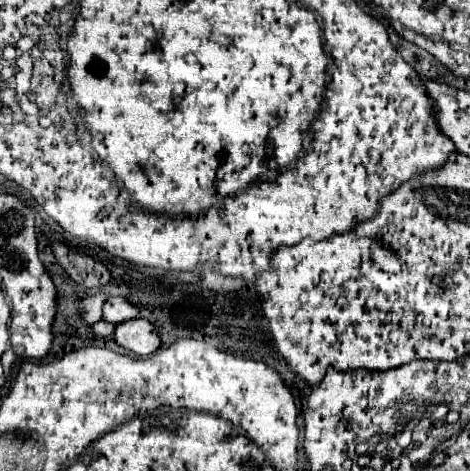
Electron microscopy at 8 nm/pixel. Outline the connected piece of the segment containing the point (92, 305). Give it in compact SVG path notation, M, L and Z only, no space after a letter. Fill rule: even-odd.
M98 293L98 295L90 295L90 297L80 299L80 303L78 303L80 315L82 315L82 319L84 319L88 325L92 325L92 323L96 323L96 321L102 319L102 303L104 303L106 299L108 299L108 297L106 297L104 293Z

